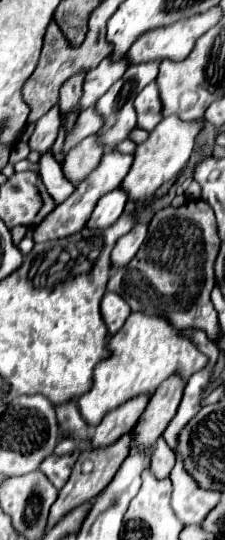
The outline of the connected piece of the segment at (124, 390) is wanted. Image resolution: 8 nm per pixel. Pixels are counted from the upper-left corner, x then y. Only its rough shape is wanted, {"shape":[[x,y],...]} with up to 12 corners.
{"shape":[[131,312],[107,340],[79,412],[151,396],[209,364],[159,316]]}

